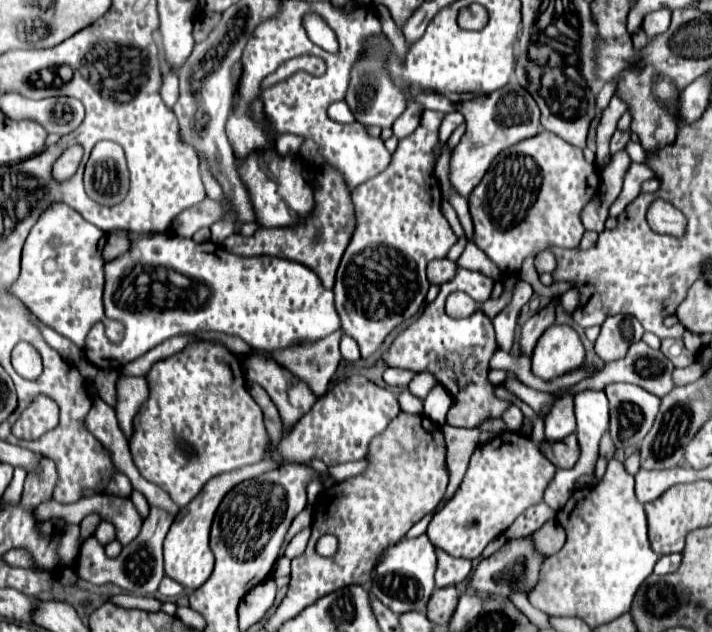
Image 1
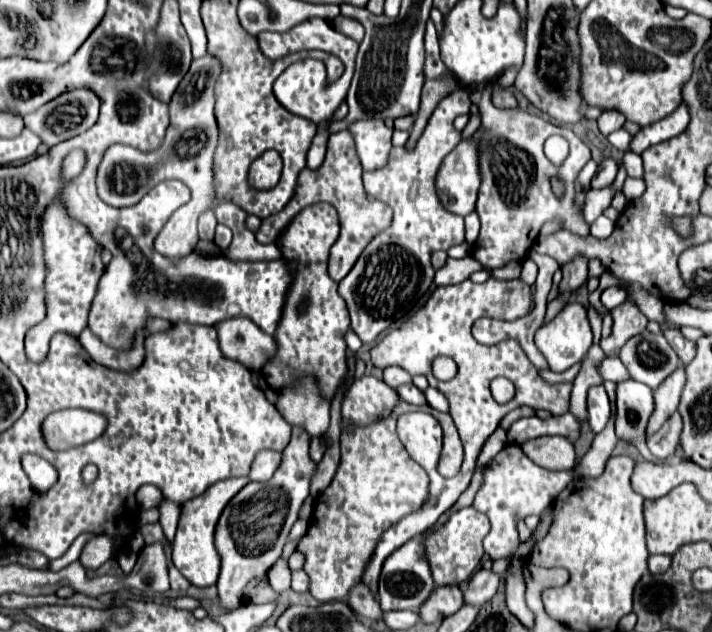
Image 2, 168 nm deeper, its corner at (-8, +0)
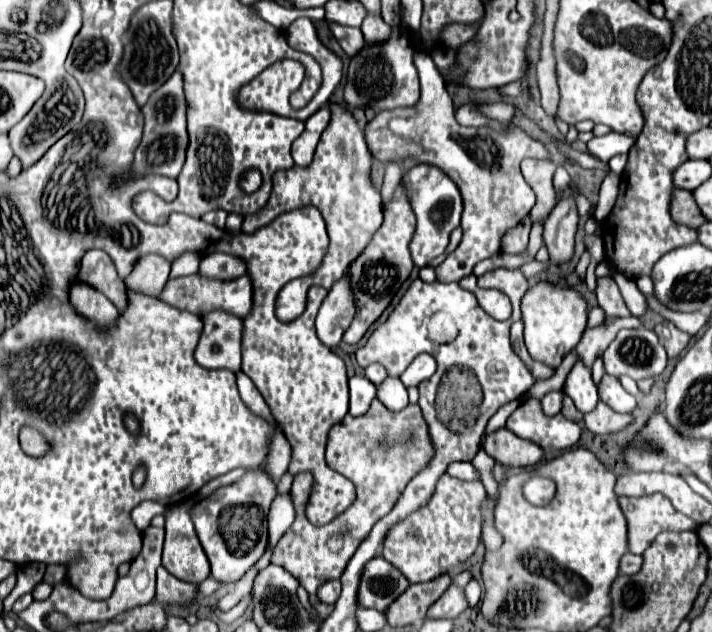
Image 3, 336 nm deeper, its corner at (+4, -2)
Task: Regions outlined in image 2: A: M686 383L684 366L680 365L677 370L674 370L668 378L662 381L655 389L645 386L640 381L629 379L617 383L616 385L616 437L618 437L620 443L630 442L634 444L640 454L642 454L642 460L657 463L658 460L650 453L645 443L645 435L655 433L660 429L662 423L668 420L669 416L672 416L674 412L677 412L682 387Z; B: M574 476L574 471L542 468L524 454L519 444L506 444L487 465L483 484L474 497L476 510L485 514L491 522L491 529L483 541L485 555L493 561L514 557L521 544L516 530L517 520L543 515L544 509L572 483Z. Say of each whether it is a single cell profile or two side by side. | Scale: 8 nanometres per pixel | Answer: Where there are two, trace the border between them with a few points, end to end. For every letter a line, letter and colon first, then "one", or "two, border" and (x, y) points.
A: two, border (653, 389), (654, 405), (646, 425), (647, 431)
B: one

